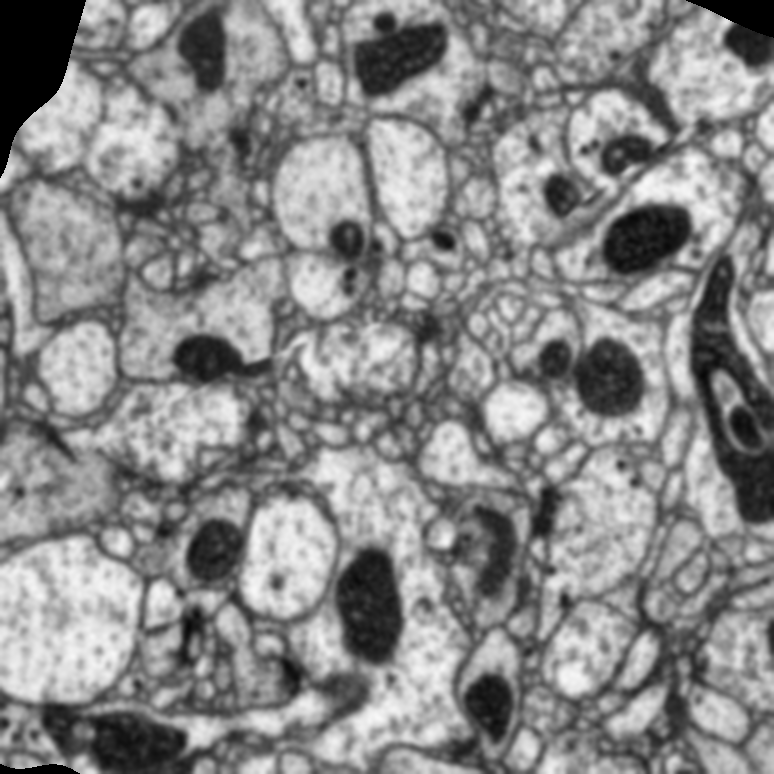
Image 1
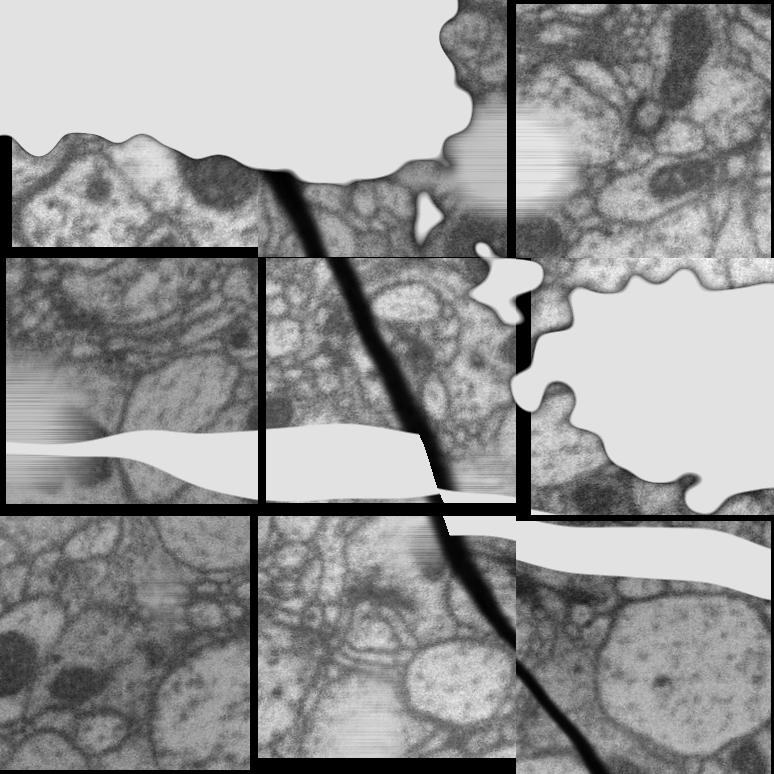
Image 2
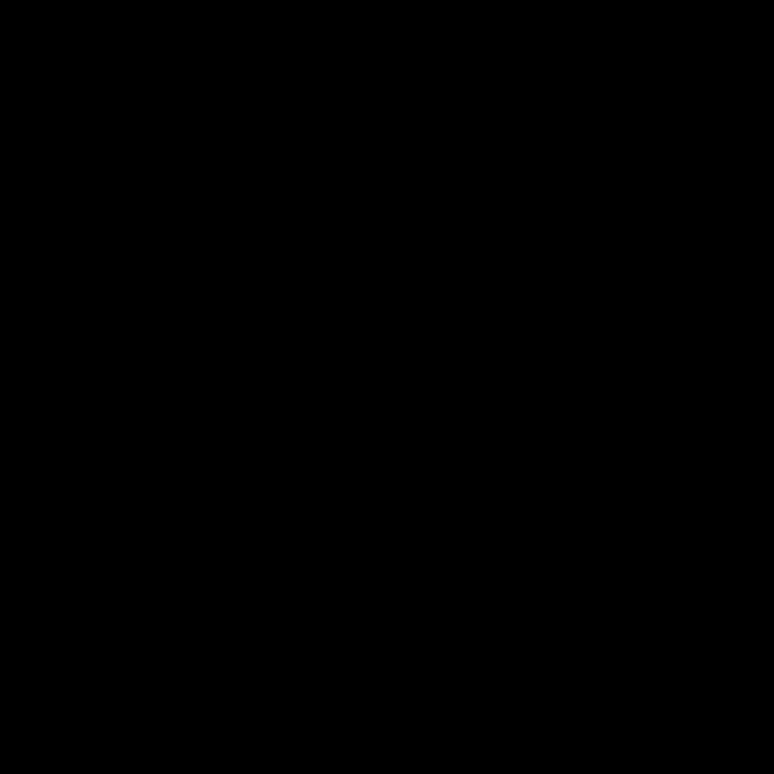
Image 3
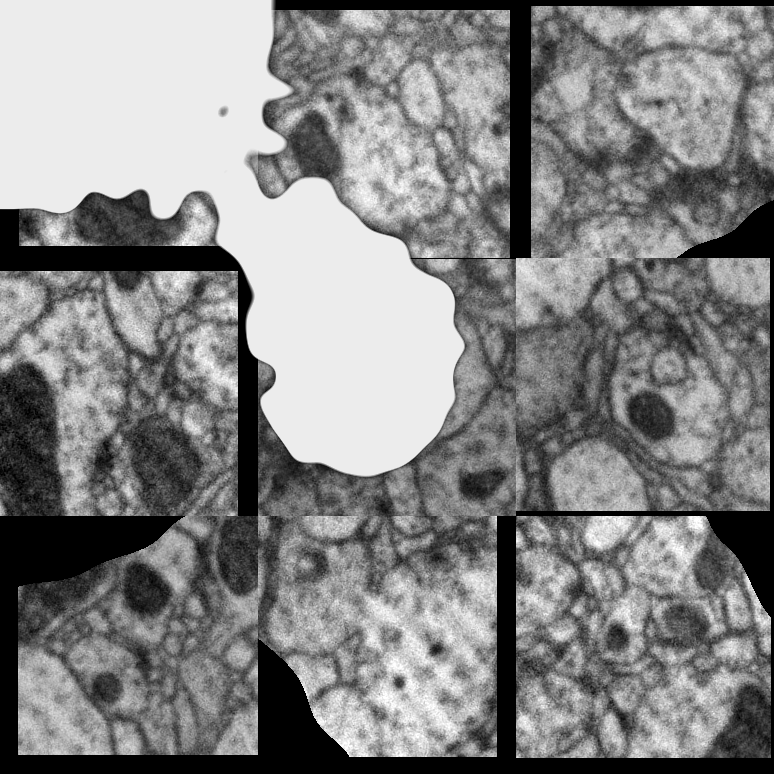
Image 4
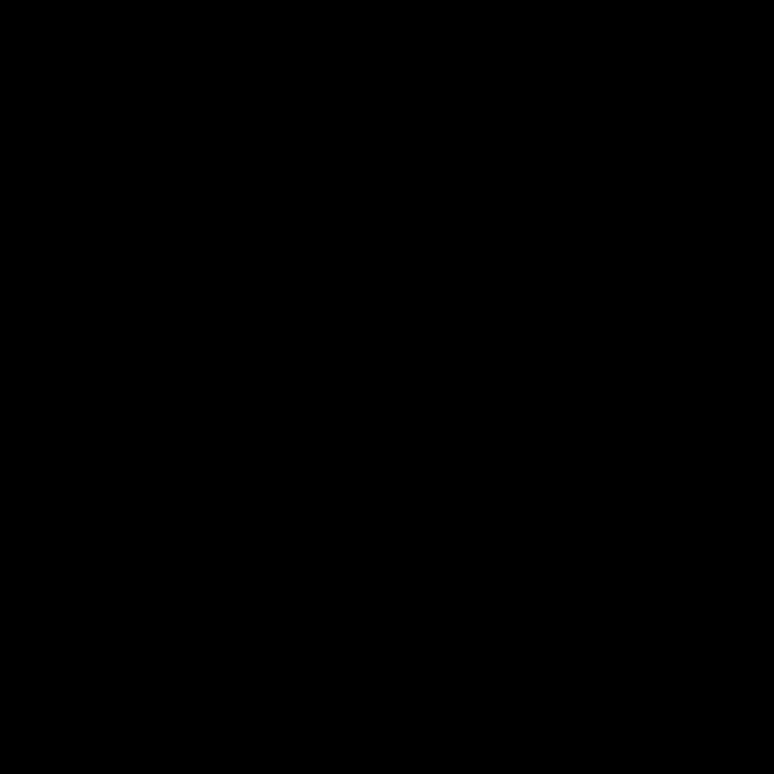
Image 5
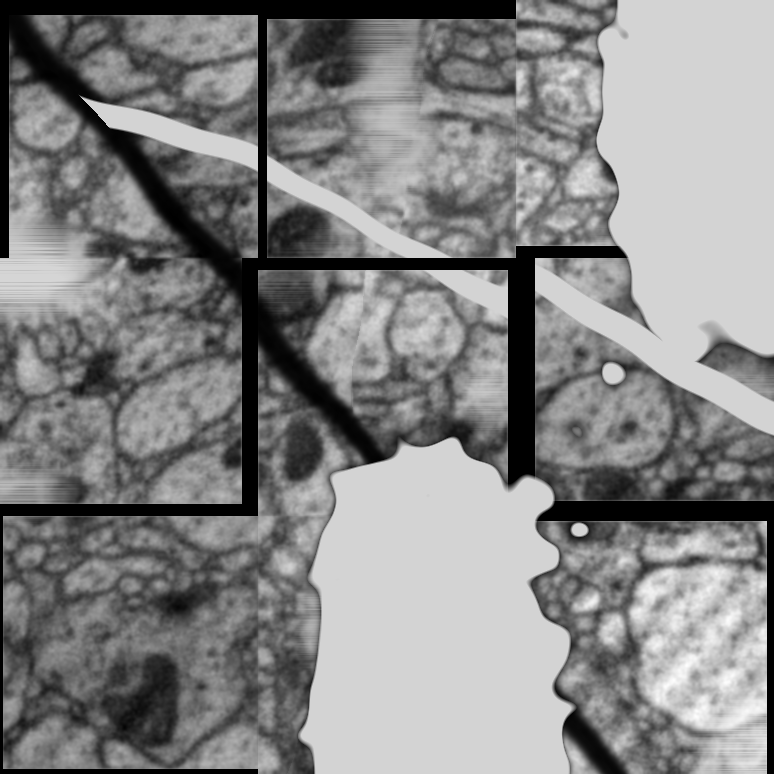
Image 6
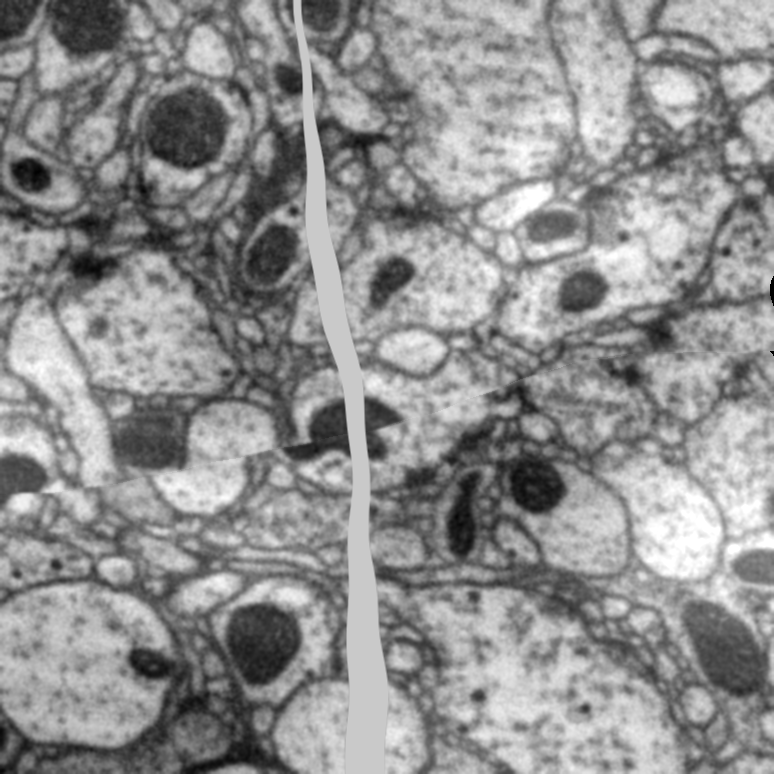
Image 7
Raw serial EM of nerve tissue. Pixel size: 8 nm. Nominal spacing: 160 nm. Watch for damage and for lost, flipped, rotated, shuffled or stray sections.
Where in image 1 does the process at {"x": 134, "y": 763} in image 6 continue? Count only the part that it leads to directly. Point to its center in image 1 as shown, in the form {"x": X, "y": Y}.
{"x": 148, "y": 22}

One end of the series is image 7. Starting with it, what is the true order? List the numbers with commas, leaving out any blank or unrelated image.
7, 4, 2, 1, 6

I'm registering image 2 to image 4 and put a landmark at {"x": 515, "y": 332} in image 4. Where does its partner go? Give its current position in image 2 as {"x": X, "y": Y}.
{"x": 168, "y": 334}

